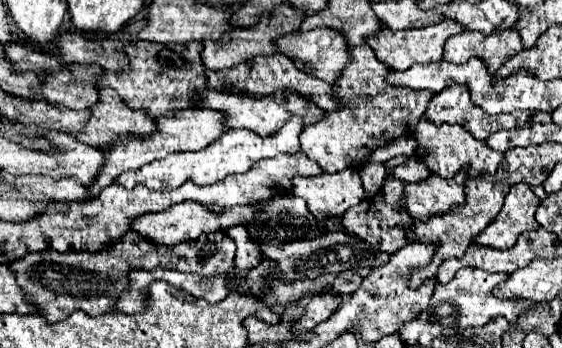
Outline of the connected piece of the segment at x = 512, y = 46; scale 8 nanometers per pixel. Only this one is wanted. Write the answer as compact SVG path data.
M507 29L501 33L491 33L489 37L481 37L481 33L457 33L449 37L443 51L443 61L449 63L467 63L471 57L479 57L489 73L495 73L509 57L523 51L521 37L517 31Z

